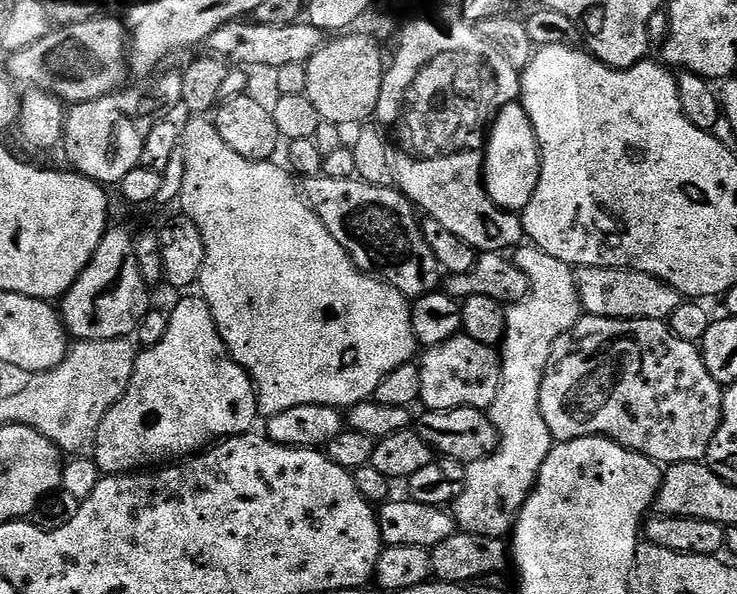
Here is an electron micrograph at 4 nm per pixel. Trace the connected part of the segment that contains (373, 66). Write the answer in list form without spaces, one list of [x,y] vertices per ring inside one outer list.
[[[340,34],[335,38],[337,40],[325,42],[309,58],[306,65],[306,94],[310,102],[314,102],[321,121],[337,126],[360,126],[376,115],[386,71],[386,56],[384,60],[380,53],[381,45],[370,37]]]

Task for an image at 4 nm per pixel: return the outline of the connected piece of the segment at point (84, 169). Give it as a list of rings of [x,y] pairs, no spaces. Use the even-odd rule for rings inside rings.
[[[133,86],[98,98],[94,102],[73,104],[64,118],[62,152],[68,155],[73,169],[81,176],[105,186],[119,185],[130,170],[140,167],[145,125],[140,125],[140,111],[144,108],[144,96]]]

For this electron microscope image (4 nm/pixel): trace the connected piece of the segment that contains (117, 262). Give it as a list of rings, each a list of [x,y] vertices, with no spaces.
[[[112,226],[104,233],[86,270],[82,270],[72,289],[59,301],[58,311],[73,341],[128,338],[139,329],[142,318],[150,311],[148,292],[149,285],[144,283],[136,260],[134,236],[124,228]]]

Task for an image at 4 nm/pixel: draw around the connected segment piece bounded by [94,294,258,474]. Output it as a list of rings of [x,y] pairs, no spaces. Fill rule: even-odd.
[[[193,294],[170,308],[162,342],[137,355],[124,397],[98,426],[94,459],[104,474],[152,470],[230,436],[249,435],[255,429],[256,416],[255,384],[229,354],[208,303]]]

